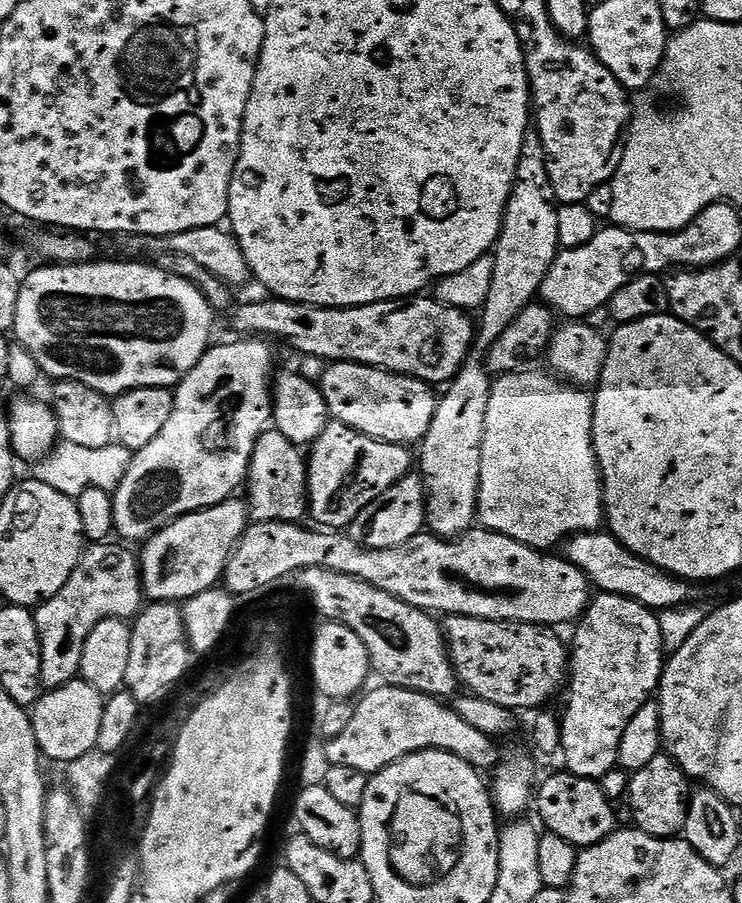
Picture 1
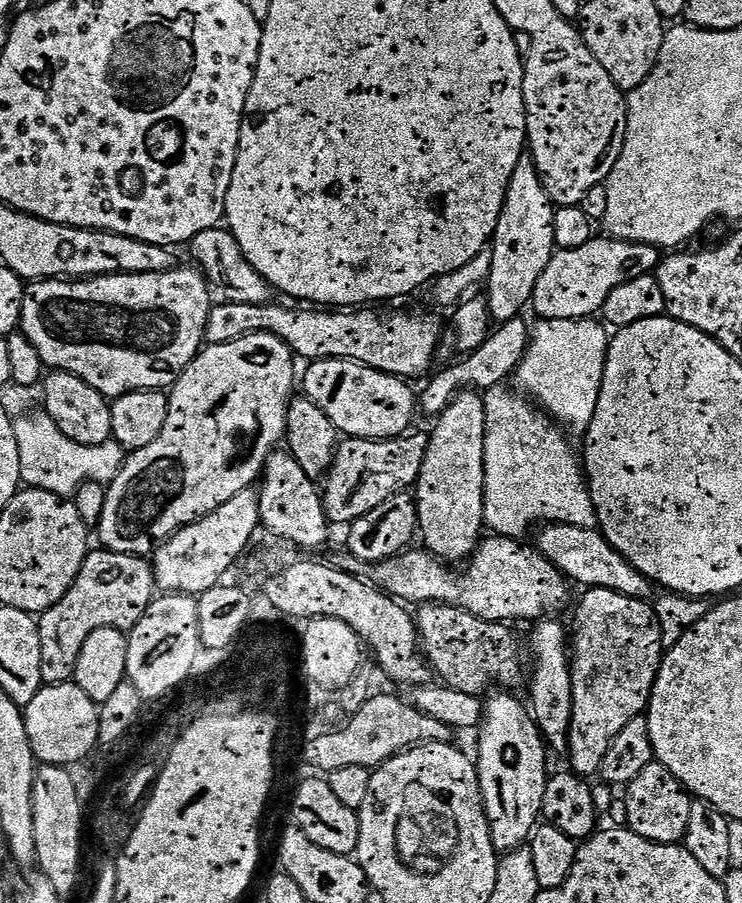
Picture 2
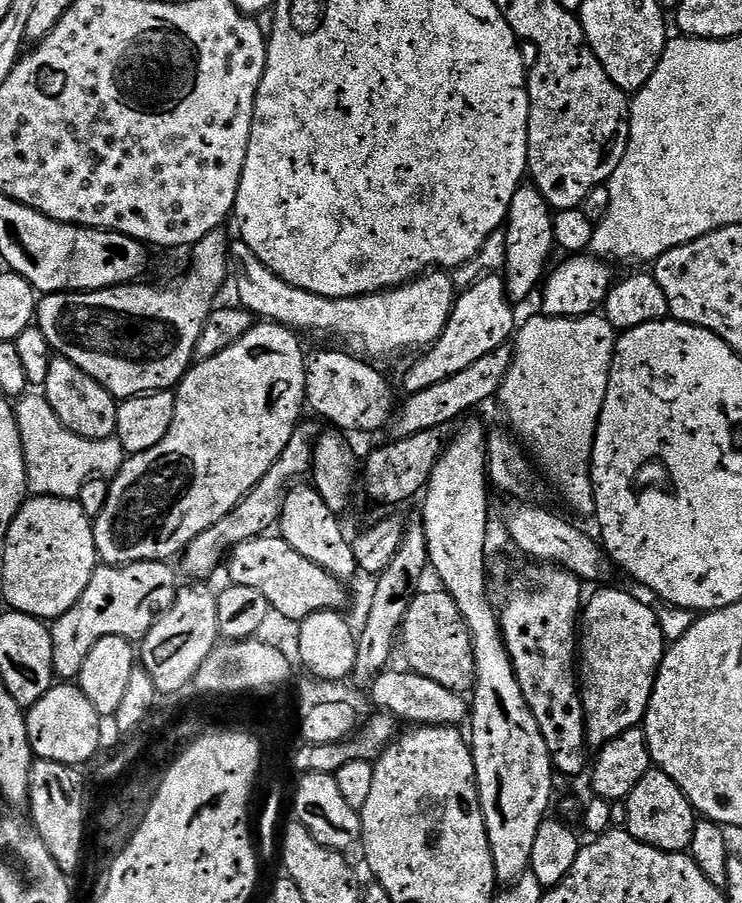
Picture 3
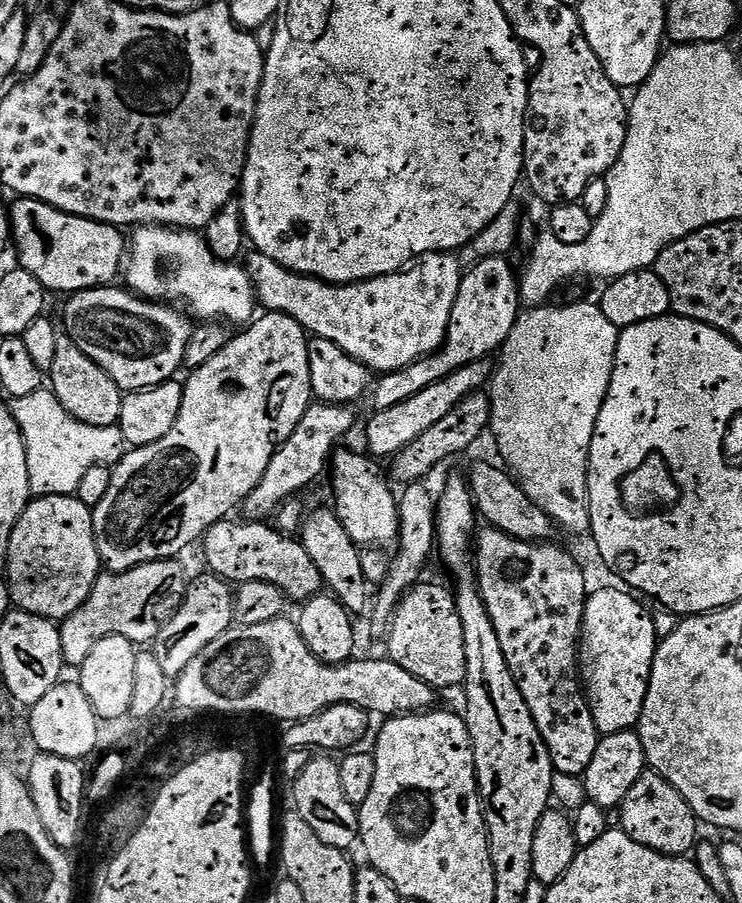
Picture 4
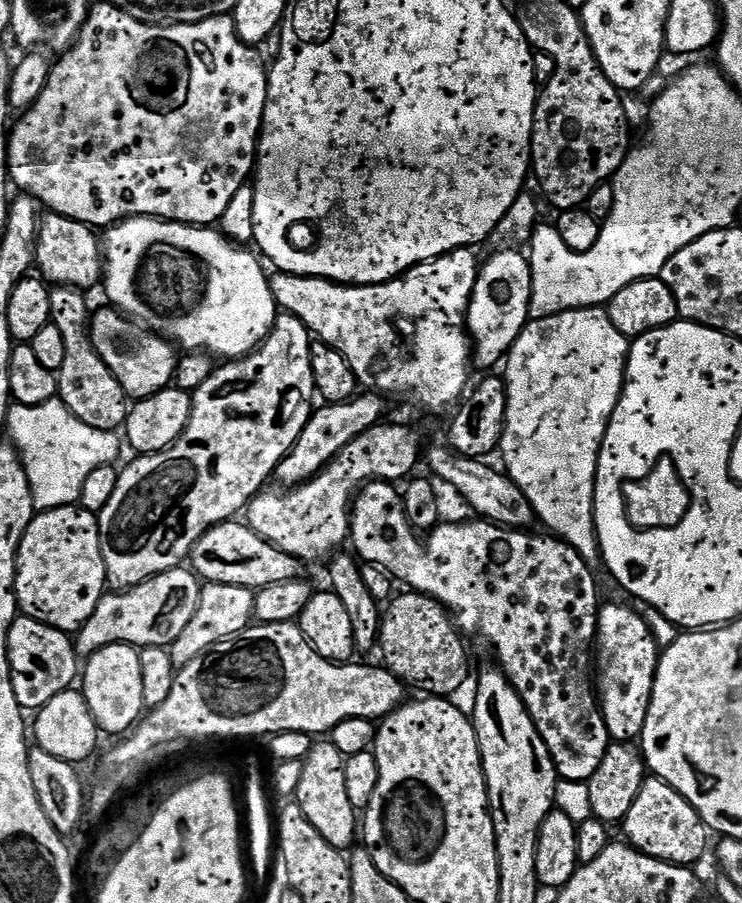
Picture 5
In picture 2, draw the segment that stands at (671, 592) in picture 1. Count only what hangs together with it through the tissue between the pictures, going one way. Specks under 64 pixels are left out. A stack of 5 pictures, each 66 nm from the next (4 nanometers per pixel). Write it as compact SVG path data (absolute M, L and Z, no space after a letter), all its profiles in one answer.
M545 524L539 529L535 547L555 568L567 576L573 585L584 584L585 589L605 588L618 594L643 600L654 591L653 585L618 550L610 546L603 532L595 527L583 528L573 524Z

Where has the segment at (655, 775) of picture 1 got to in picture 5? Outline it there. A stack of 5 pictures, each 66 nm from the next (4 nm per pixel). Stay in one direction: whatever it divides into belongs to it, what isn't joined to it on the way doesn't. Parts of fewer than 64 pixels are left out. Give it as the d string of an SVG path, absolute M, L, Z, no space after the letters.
M649 775L642 782L634 804L622 821L623 839L642 854L671 864L696 866L708 852L710 829L695 808L674 786L657 776Z

